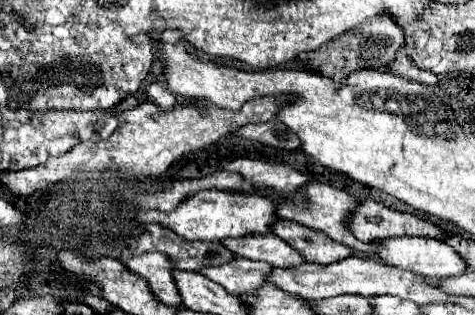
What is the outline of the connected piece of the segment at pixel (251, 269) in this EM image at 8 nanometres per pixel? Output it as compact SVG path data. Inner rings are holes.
M234 257L234 261L220 265L218 269L200 269L204 277L222 285L228 293L252 293L266 283L270 265L264 261L250 261L244 257Z

